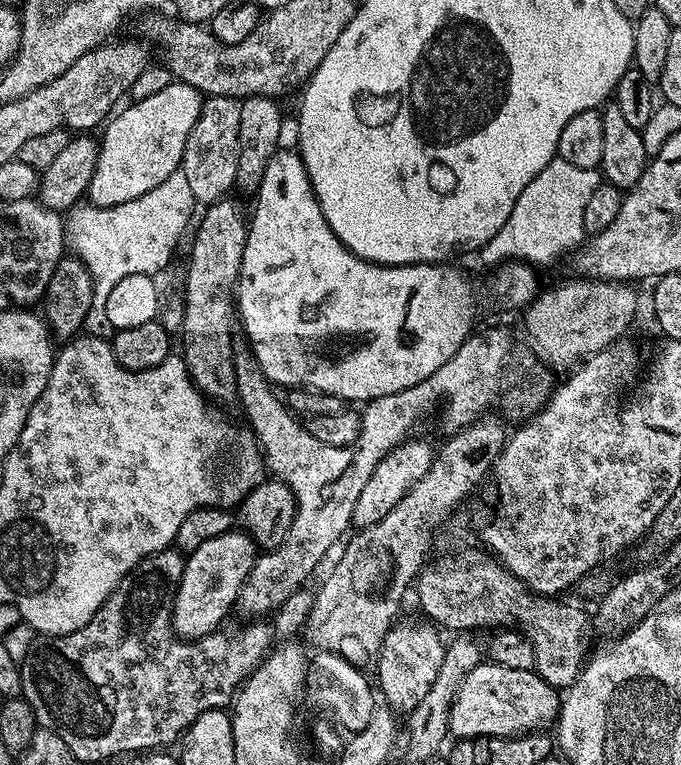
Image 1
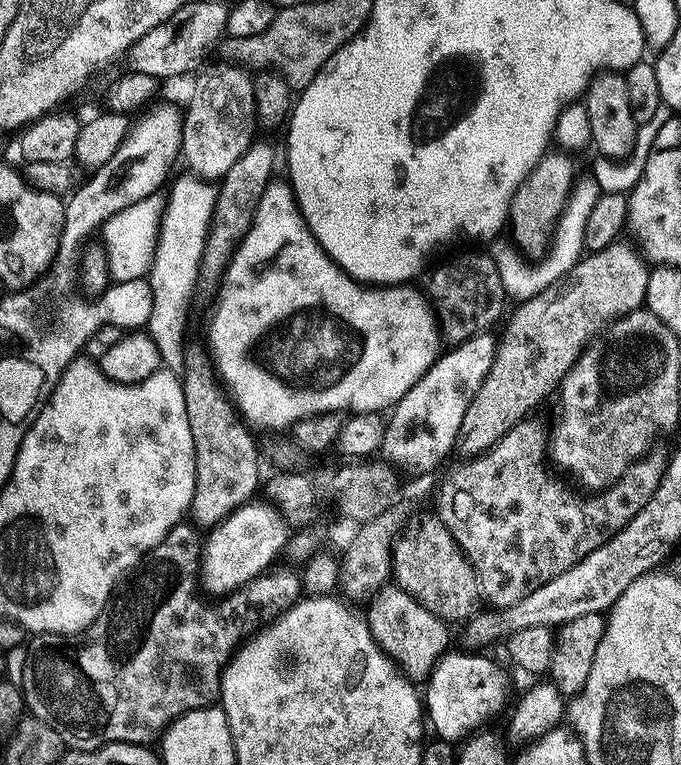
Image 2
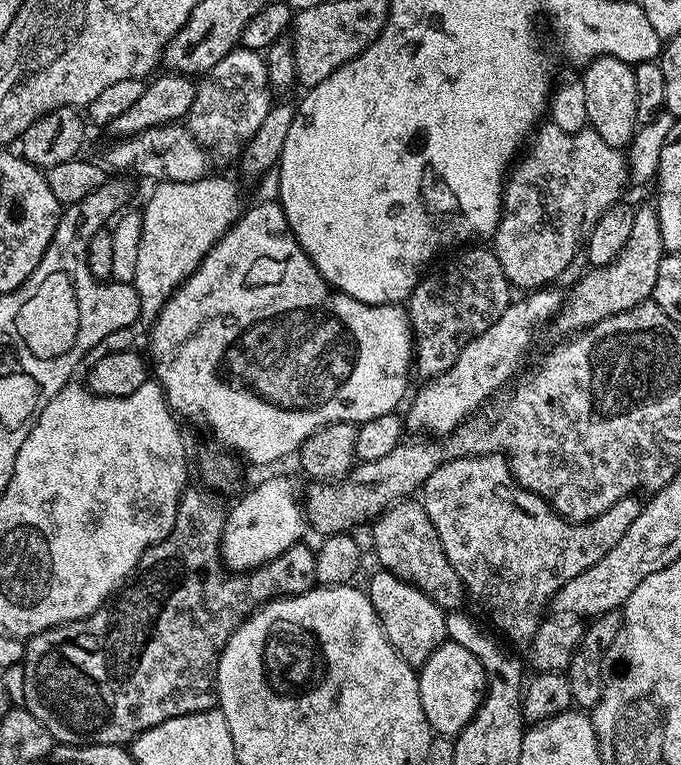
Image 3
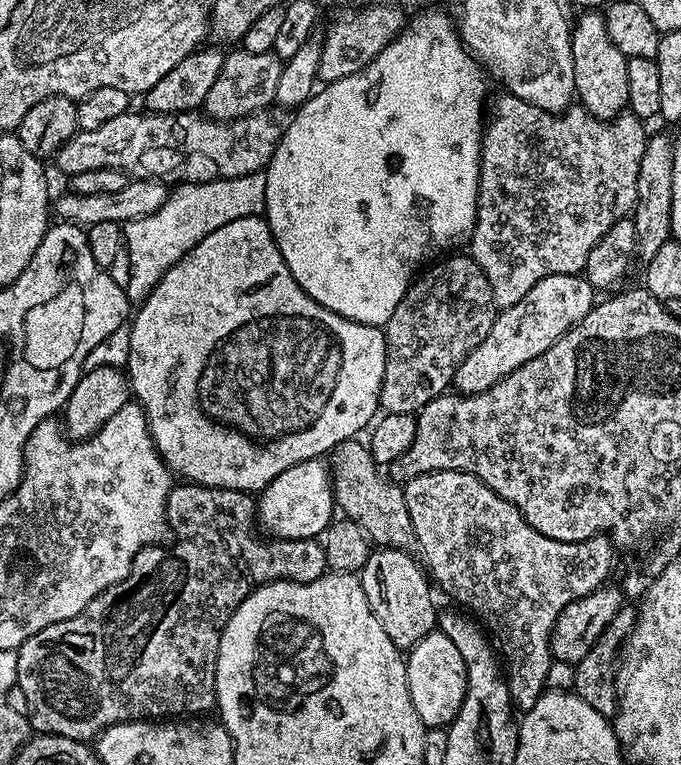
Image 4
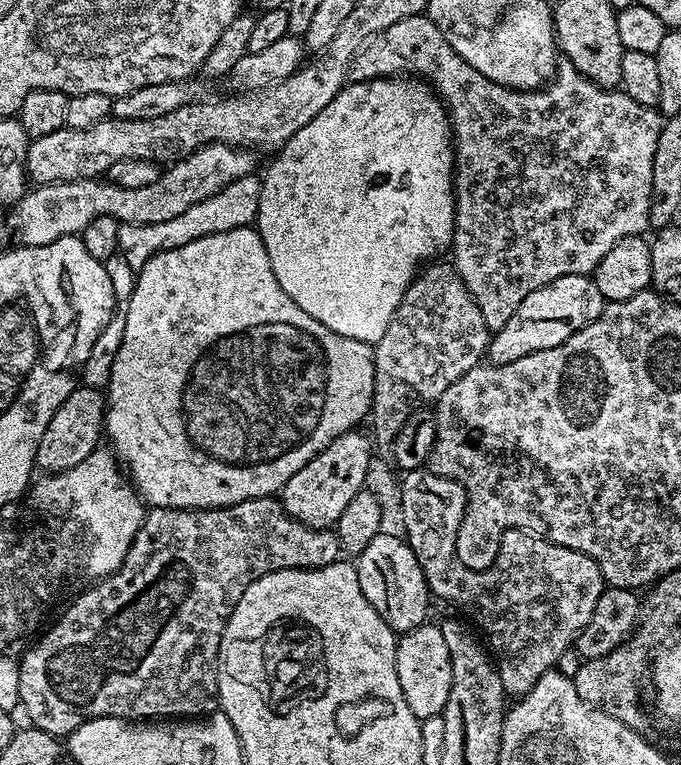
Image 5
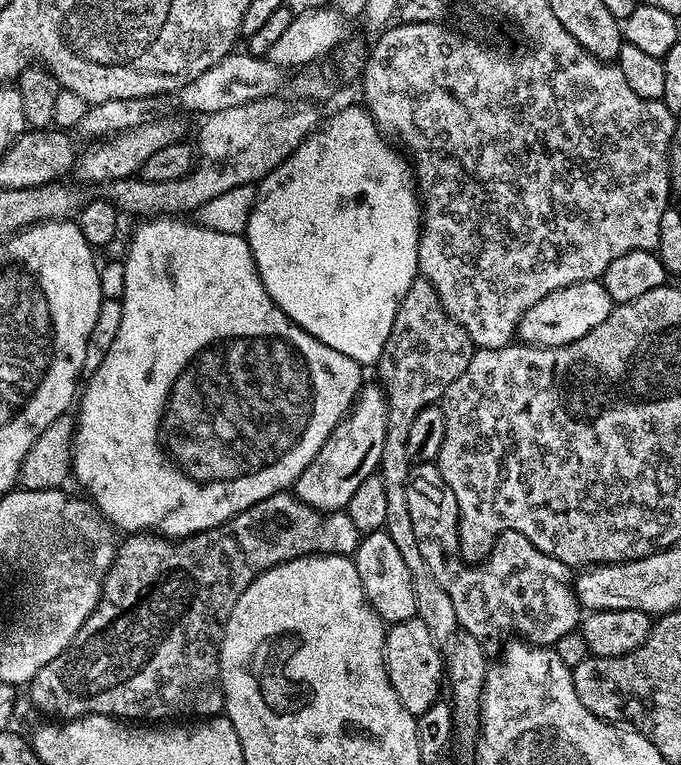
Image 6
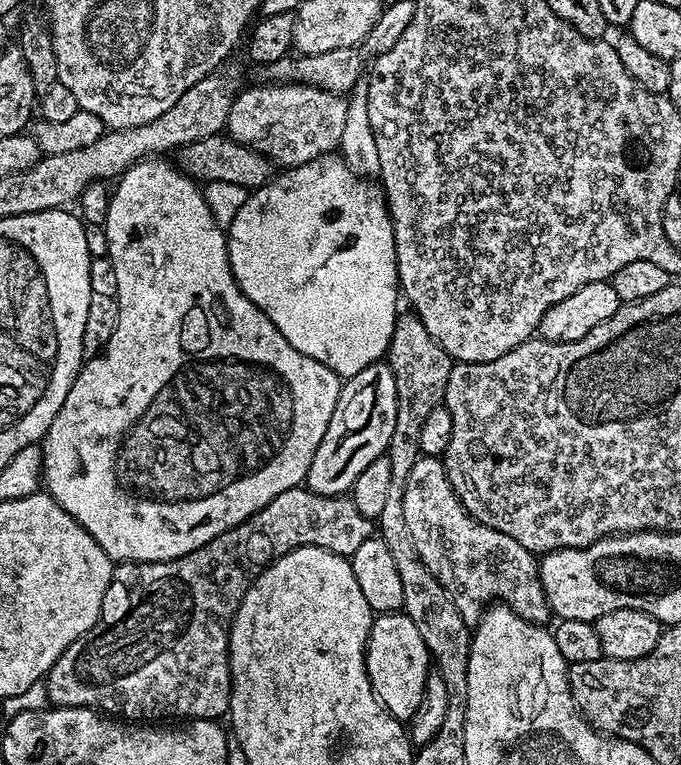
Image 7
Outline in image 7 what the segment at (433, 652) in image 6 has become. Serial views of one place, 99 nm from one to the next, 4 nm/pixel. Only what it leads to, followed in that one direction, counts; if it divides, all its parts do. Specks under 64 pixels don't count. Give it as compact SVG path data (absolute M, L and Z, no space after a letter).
M382 612L373 619L368 639L366 668L376 697L386 706L391 716L402 722L414 718L414 710L418 710L422 702L433 664L426 642L422 642L422 633L418 626L414 626L407 612Z

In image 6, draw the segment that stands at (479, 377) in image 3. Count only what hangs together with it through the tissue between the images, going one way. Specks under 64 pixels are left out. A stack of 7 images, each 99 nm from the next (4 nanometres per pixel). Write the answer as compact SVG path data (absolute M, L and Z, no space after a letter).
M583 280L565 288L554 290L542 298L542 302L534 302L516 327L519 343L530 344L534 348L557 348L566 346L594 330L594 326L602 326L606 318L610 318L613 310L610 294L606 294L600 280Z

